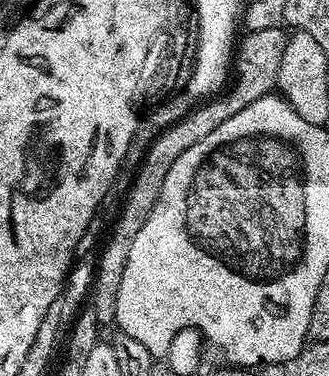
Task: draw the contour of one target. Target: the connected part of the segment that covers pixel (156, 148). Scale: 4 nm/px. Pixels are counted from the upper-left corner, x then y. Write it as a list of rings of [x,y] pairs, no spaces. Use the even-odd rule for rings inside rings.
[[[206,101],[191,110],[183,119],[179,119],[175,124],[168,125],[155,140],[149,145],[145,153],[145,158],[141,160],[141,165],[133,176],[129,190],[123,194],[125,206],[121,209],[121,214],[117,217],[117,222],[113,225],[113,234],[109,237],[109,242],[105,245],[105,250],[96,258],[95,276],[91,281],[93,289],[93,304],[91,310],[97,317],[98,326],[112,326],[115,321],[115,303],[119,295],[119,283],[123,283],[123,267],[127,267],[127,255],[131,251],[131,243],[135,235],[139,235],[139,227],[147,223],[147,215],[151,215],[153,205],[157,201],[163,189],[163,179],[167,177],[167,171],[175,164],[175,159],[187,151],[187,147],[195,147],[203,135],[211,135],[215,131],[213,119],[211,119],[211,102]]]

